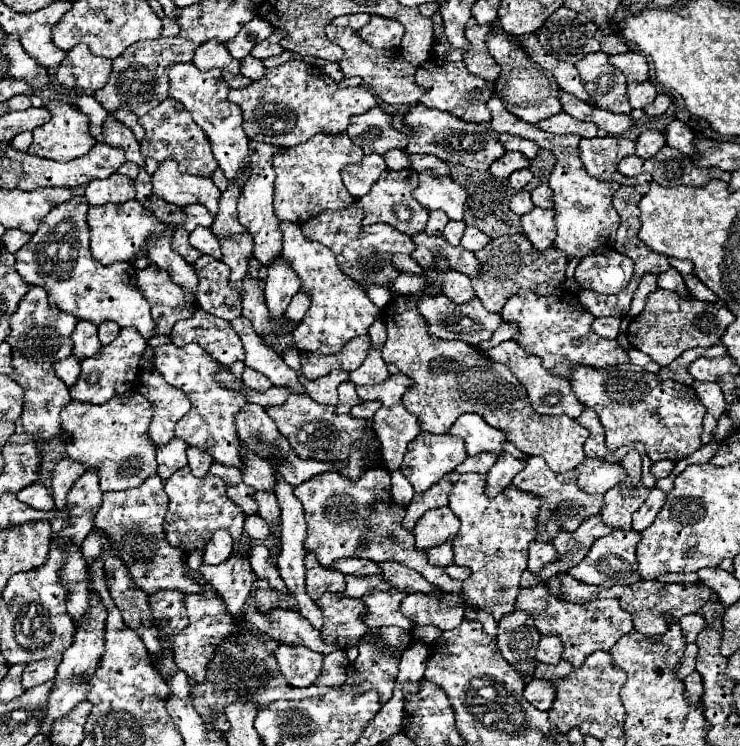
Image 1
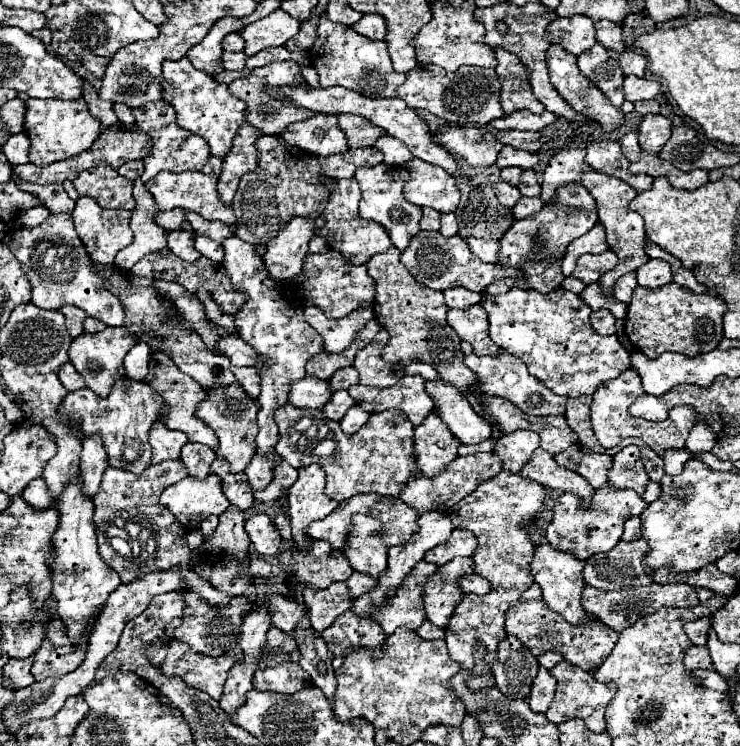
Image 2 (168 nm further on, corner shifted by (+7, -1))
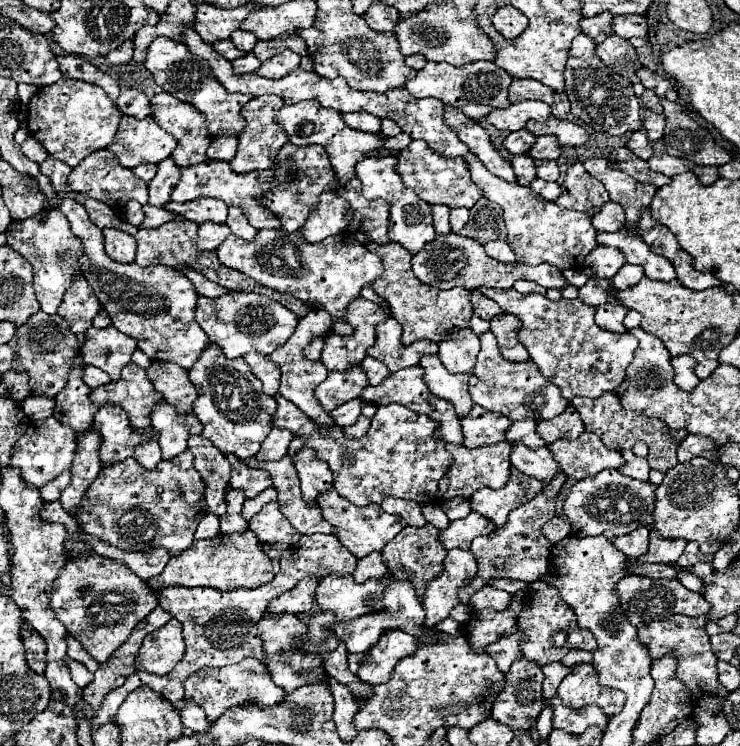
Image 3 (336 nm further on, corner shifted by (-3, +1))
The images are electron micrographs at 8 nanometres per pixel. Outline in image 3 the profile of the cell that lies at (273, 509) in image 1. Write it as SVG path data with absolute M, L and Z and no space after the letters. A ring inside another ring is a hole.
M272 427L270 435L262 441L260 451L256 453L258 461L278 461L288 453L288 445L294 439L292 431L284 431L278 427Z

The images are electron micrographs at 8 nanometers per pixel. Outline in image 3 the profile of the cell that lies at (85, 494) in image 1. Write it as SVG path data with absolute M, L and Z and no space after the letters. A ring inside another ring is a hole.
M104 405L94 415L94 427L102 435L100 457L104 465L114 465L120 459L128 459L134 453L134 447L146 439L156 437L156 429L134 429L128 415L118 405Z

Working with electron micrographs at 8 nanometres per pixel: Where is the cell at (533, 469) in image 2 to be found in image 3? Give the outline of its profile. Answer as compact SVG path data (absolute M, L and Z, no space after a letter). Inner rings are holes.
M512 443L510 463L518 471L524 471L524 475L536 477L540 481L550 481L558 473L558 463L554 461L548 447L540 447L538 451L532 451L522 443Z

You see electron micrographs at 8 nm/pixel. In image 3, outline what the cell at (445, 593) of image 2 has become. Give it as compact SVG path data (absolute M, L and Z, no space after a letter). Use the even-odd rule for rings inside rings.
M556 477L546 485L546 489L542 489L534 499L530 499L528 503L524 503L522 507L514 509L508 515L508 521L504 523L504 527L498 527L492 531L492 535L486 537L476 537L472 541L472 553L478 561L478 575L476 579L472 579L462 591L460 591L460 599L464 605L468 605L470 597L484 587L490 579L496 577L510 577L510 579L520 579L526 583L538 581L546 575L548 571L548 557L550 557L550 547L552 543L542 535L542 525L548 523L554 515L554 497L558 495L562 487L562 481L558 483Z

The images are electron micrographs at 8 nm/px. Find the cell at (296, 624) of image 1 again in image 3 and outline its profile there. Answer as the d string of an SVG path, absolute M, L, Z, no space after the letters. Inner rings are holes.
M182 451L176 455L176 459L170 461L160 461L156 469L148 471L140 467L136 459L126 459L122 463L114 463L104 467L100 471L98 479L88 487L86 497L72 515L78 519L78 523L84 527L86 533L96 535L104 539L106 543L124 549L124 551L148 551L152 547L166 547L170 555L180 555L188 545L194 541L194 531L202 517L208 513L206 501L204 501L204 481L200 473L194 469L194 457L192 451Z

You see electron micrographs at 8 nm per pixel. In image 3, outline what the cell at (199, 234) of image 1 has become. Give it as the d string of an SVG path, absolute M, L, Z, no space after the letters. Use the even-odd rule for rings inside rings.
M260 229L252 241L230 235L218 247L218 259L220 263L256 279L264 287L292 293L310 309L324 309L332 317L342 319L346 315L346 307L356 297L360 297L360 289L380 277L382 259L376 253L368 251L362 243L356 243L356 239L348 239L346 233L328 237L322 243L308 243L300 231L302 229L296 229L292 233L280 229ZM290 245L296 249L298 259L288 261L284 257L284 249Z

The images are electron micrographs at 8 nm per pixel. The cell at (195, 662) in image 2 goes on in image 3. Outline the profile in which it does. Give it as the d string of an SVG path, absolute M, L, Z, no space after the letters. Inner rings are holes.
M244 659L242 663L224 665L224 667L204 667L196 675L184 681L184 691L188 695L188 701L204 709L206 719L210 723L216 721L226 709L240 705L274 707L276 703L284 703L284 695L286 695L286 691L280 691L280 687L272 683L272 677L268 675L268 667L264 667L264 663L256 659Z

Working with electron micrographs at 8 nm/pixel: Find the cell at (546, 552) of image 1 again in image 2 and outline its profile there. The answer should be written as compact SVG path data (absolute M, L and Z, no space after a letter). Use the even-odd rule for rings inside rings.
M552 545L536 547L534 559L530 563L530 575L534 577L534 583L540 585L542 599L548 605L548 609L560 613L568 623L574 623L574 625L582 625L586 619L592 617L580 605L580 593L582 593L582 587L584 587L582 569L584 569L584 561L572 557L570 553L558 551Z

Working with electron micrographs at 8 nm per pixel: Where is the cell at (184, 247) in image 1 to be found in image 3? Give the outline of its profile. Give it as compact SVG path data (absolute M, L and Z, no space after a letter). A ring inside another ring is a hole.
M202 223L198 227L198 241L196 245L204 251L218 249L218 245L230 235L226 223Z

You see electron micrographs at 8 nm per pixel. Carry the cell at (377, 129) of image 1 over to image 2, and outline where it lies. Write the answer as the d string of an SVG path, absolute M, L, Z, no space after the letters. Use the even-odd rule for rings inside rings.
M338 115L338 125L348 137L348 145L358 147L374 147L378 137L384 135L384 129L378 129L376 125L370 125L366 117L358 115Z

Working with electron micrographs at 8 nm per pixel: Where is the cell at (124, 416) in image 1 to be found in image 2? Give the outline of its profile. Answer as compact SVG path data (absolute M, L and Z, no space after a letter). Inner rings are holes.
M128 377L114 383L110 395L100 399L90 389L78 389L66 395L58 409L58 417L70 425L70 429L78 429L82 439L98 435L102 437L104 449L108 453L108 465L116 469L126 469L140 475L150 465L150 443L148 431L158 417L158 409L162 405L162 397L150 389L146 383L136 383Z

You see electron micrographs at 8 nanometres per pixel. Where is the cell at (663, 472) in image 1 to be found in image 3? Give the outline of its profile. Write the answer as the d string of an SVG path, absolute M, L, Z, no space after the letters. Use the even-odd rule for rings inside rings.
M688 435L678 445L678 461L686 463L694 457L706 457L714 461L720 457L720 447L712 443L712 439L704 439L704 435Z

